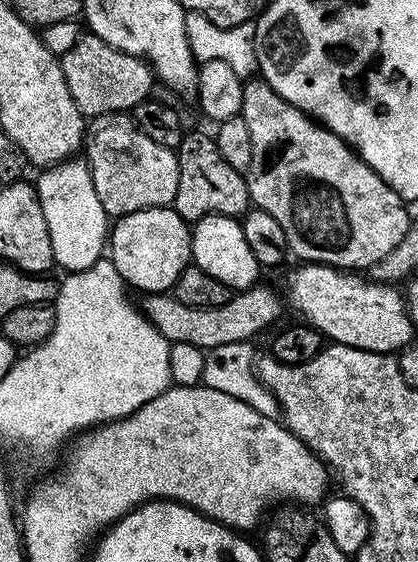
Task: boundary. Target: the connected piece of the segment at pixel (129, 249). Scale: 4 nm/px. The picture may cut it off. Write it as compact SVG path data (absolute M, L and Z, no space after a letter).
M171 206L120 216L109 228L109 258L124 284L139 294L170 293L179 275L192 263L191 228Z

